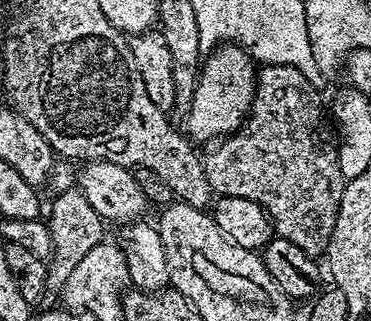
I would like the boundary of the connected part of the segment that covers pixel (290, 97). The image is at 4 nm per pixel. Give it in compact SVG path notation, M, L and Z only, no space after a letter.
M266 64L259 73L259 92L251 117L251 121L254 121L253 130L232 138L237 154L226 165L219 166L217 174L214 172L211 177L212 188L218 194L259 203L259 207L263 207L273 222L274 234L295 243L295 247L303 247L303 251L307 251L307 255L314 259L320 258L320 253L322 256L328 250L346 182L339 171L337 141L327 116L327 105L321 102L317 92L318 86L312 85L307 75L295 67Z

